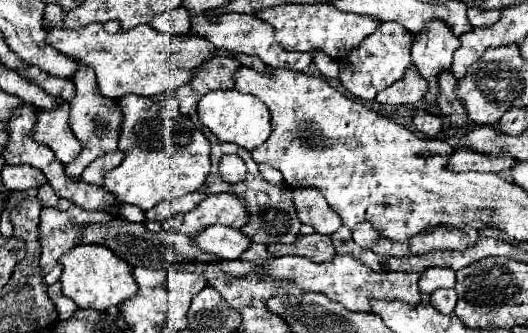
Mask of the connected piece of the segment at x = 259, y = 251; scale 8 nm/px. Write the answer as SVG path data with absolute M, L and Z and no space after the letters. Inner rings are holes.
M252 243L250 247L242 253L240 259L244 261L254 261L254 263L264 263L268 259L267 246L261 243Z

